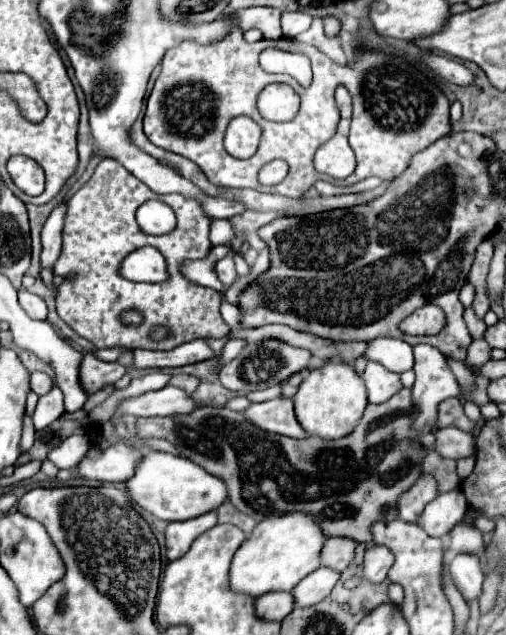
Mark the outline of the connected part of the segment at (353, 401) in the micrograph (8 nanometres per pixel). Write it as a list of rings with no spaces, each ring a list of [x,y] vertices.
[[[327,361],[303,379],[299,391],[293,395],[293,403],[297,421],[305,433],[321,439],[341,439],[349,435],[363,417],[367,407],[367,391],[363,379],[349,365],[343,365],[341,361]]]

